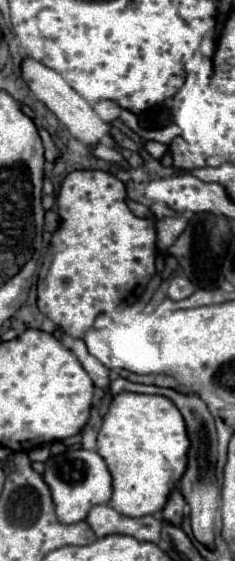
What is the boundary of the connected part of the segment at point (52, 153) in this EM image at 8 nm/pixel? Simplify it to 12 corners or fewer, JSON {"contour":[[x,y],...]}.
{"contour":[[39,129],[45,159],[49,163],[61,157],[61,151],[55,147],[53,139],[45,129]]}

